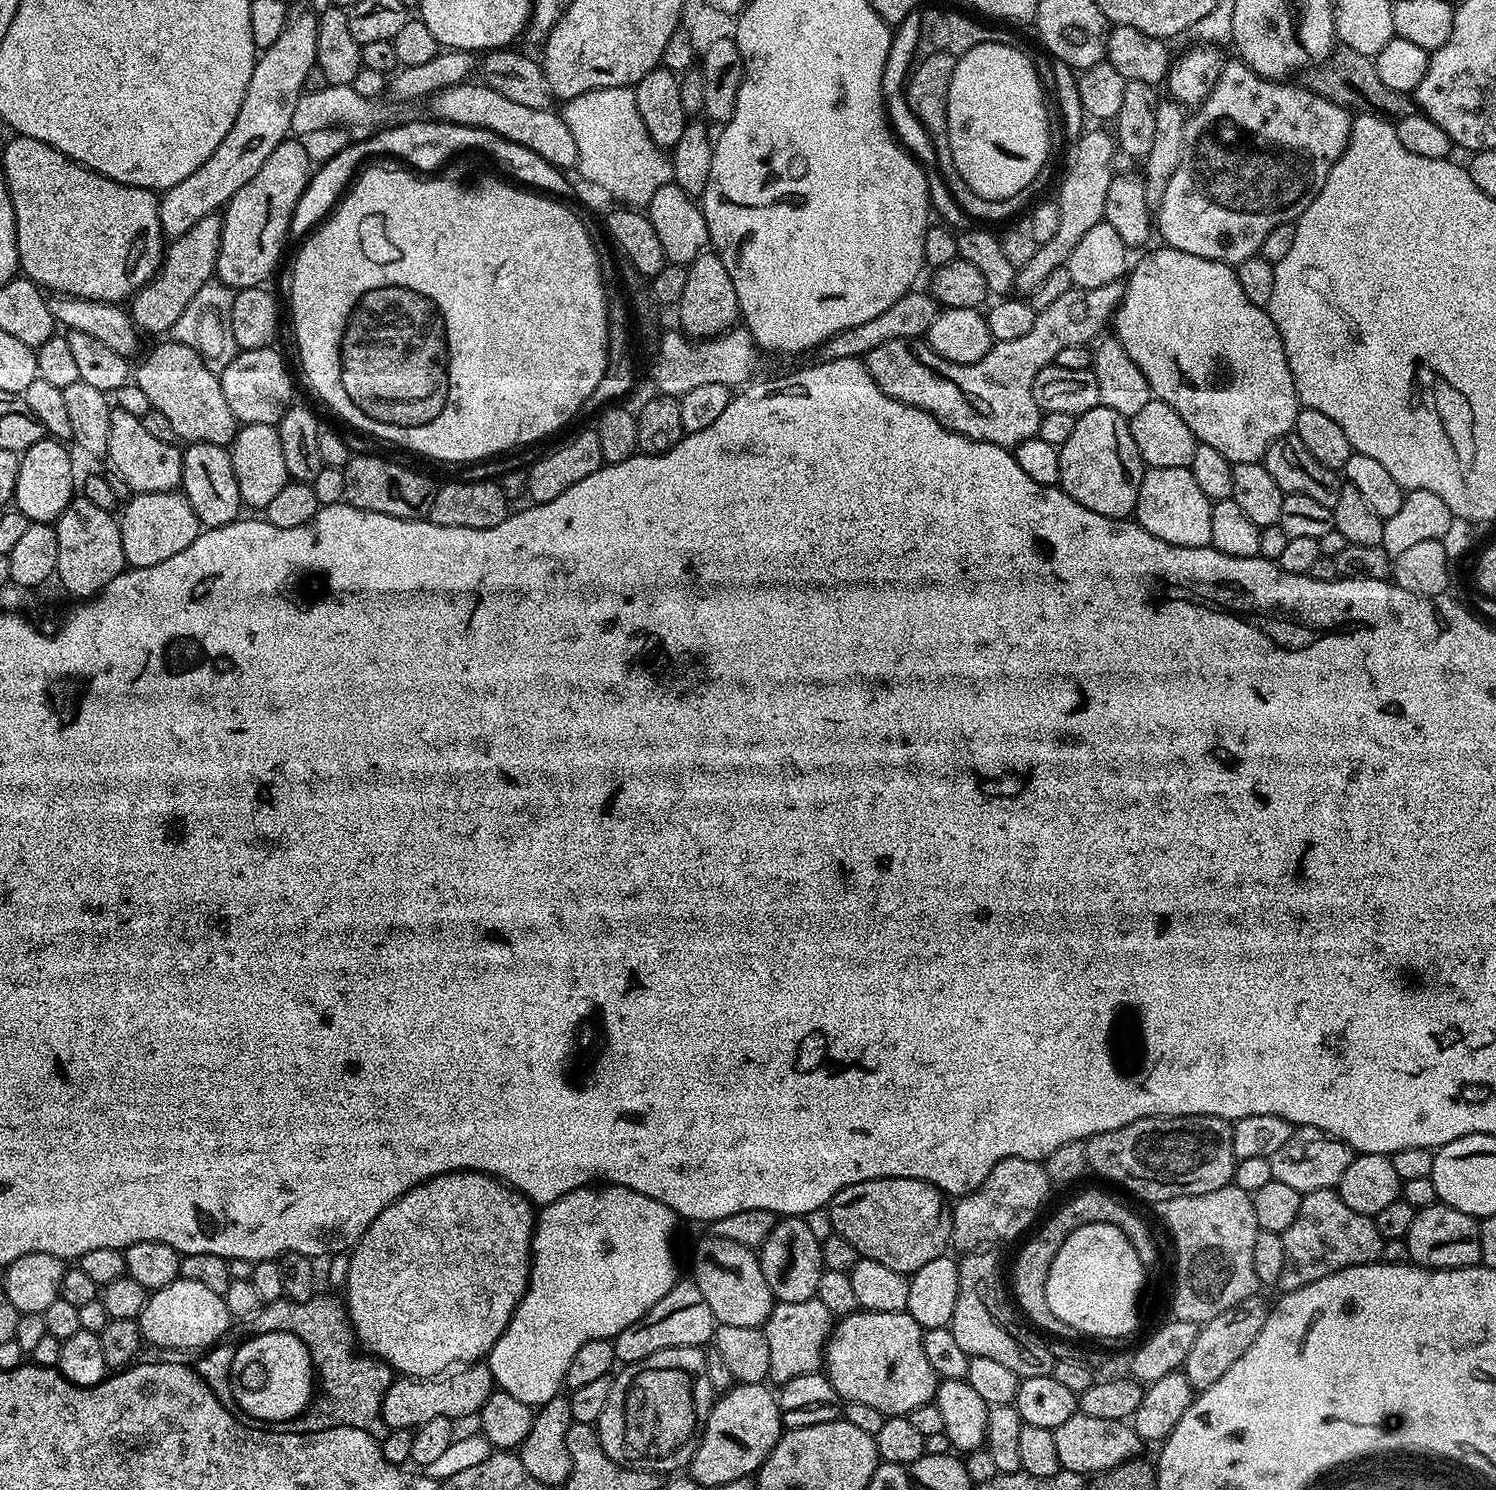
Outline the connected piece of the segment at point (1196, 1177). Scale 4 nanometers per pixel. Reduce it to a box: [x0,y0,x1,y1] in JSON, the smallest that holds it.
[1086,1116,1236,1202]

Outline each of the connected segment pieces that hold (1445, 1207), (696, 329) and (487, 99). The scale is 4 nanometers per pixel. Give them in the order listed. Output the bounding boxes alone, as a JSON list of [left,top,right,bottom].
[[1407,1203,1480,1268],[678,250,741,338],[431,82,578,170]]

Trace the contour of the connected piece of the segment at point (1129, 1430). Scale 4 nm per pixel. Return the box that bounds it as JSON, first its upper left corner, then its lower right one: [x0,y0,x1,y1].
[1052,1410,1146,1474]

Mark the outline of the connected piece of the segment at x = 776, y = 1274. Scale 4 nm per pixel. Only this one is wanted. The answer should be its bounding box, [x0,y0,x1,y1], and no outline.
[758,1216,825,1303]

